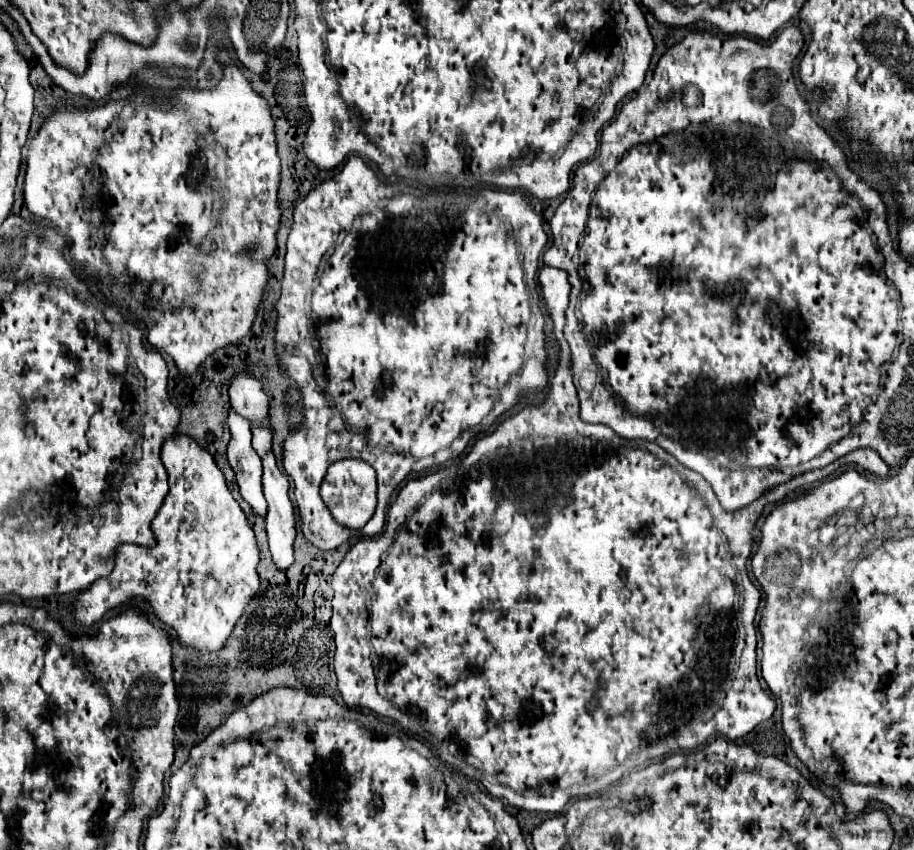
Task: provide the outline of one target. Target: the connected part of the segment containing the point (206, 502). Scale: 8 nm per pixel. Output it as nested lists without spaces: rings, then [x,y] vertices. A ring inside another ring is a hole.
[[[176,434],[174,438],[164,442],[162,462],[170,476],[170,492],[152,522],[152,530],[156,534],[156,546],[154,548],[140,548],[133,544],[118,546],[114,572],[106,578],[96,580],[86,592],[82,592],[76,598],[74,618],[76,624],[92,626],[106,614],[106,610],[122,606],[124,602],[130,602],[136,596],[142,596],[146,598],[146,602],[150,602],[156,616],[164,620],[164,624],[170,624],[176,630],[178,640],[182,644],[210,652],[220,650],[226,638],[230,636],[236,620],[240,618],[244,606],[252,600],[256,588],[260,588],[260,578],[256,574],[256,564],[258,564],[256,538],[246,522],[242,508],[230,494],[224,482],[224,474],[220,472],[208,450],[200,448],[192,438]],[[208,576],[214,576],[216,580],[216,588],[210,594],[206,594],[206,586],[204,586]]]

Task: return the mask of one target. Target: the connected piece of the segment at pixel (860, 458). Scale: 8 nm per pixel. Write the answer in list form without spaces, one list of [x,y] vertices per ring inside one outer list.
[[[856,450],[856,452],[850,452],[844,460],[850,462],[850,464],[854,464],[854,466],[858,466],[862,472],[870,472],[870,474],[876,474],[880,478],[888,476],[886,462],[874,450]]]

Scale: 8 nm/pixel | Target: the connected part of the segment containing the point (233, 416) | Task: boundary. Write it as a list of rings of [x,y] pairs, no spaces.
[[[232,408],[228,412],[228,428],[230,428],[230,444],[228,444],[228,464],[236,472],[236,482],[240,486],[242,498],[258,512],[266,516],[266,500],[262,494],[262,462],[252,446],[250,422],[240,418]]]

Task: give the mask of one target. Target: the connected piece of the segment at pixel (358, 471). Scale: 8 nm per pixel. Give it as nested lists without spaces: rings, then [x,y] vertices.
[[[338,460],[328,468],[320,486],[320,496],[336,522],[348,528],[362,528],[376,508],[376,472],[364,460]]]

